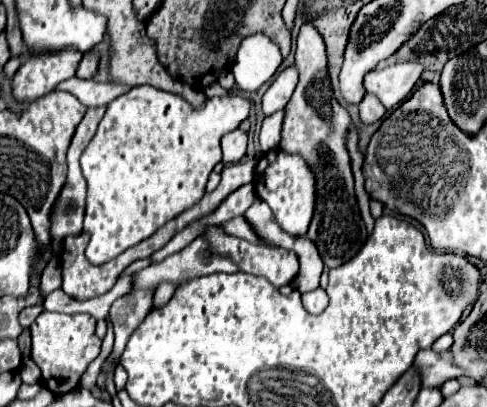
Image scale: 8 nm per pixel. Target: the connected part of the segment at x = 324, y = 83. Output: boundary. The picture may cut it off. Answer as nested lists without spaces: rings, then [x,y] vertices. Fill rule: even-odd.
[[[309,22],[303,24],[297,36],[295,64],[299,70],[299,84],[285,108],[283,138],[279,148],[289,154],[301,154],[317,176],[317,204],[307,236],[315,242],[327,268],[337,268],[349,262],[367,240],[367,230],[359,214],[353,192],[353,174],[349,154],[345,152],[345,132],[351,126],[349,112],[335,100],[327,70],[325,40]]]

